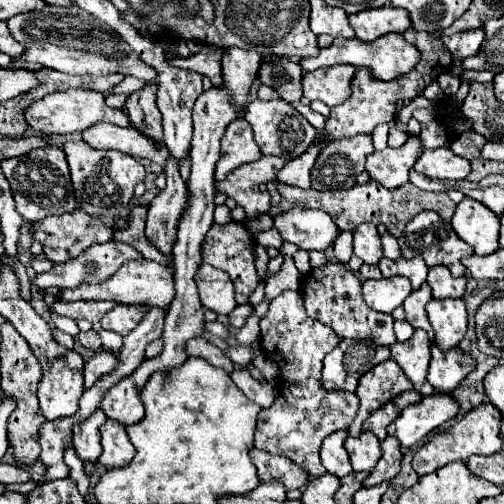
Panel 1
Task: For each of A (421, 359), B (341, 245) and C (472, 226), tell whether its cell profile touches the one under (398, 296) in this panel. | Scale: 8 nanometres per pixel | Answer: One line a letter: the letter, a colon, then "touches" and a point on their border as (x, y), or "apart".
A: apart
B: apart
C: apart

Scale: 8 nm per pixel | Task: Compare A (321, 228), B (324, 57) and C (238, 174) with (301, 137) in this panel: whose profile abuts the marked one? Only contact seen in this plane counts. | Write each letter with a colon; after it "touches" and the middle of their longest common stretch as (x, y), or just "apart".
A: apart
B: apart
C: touches (275, 155)

